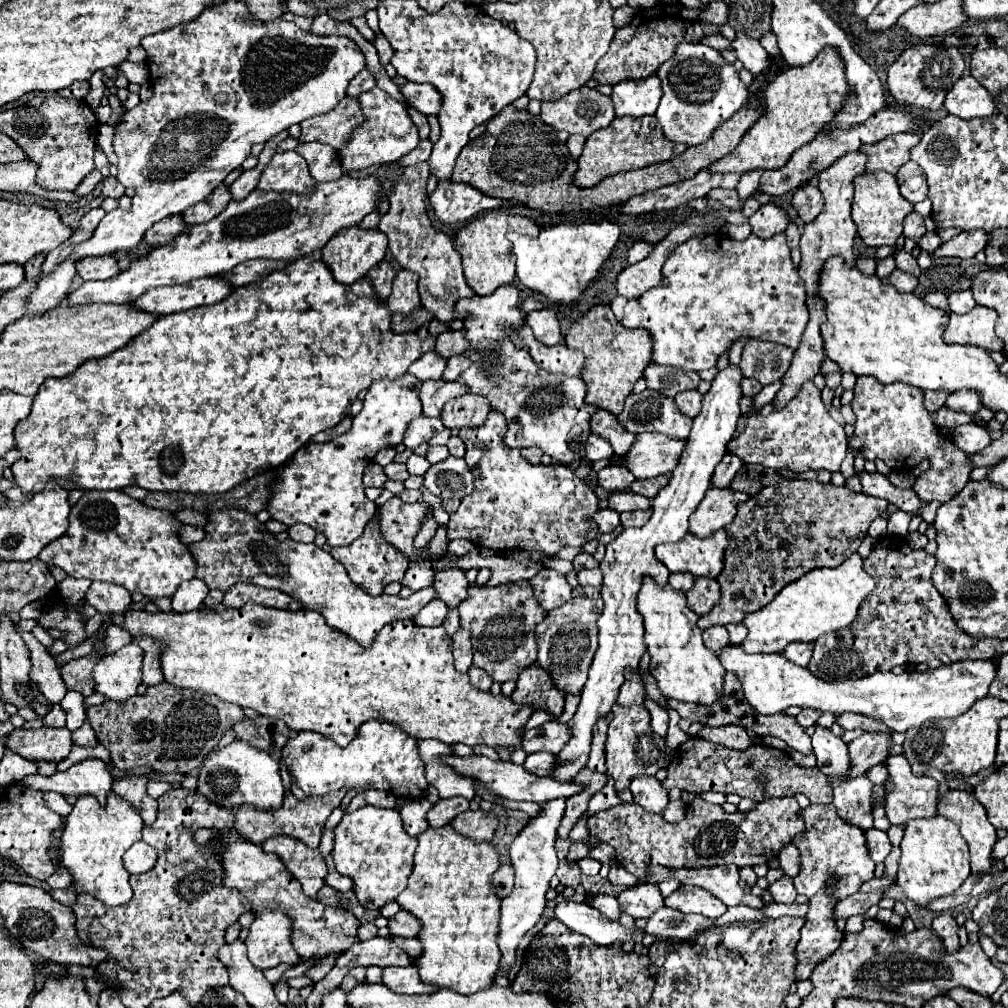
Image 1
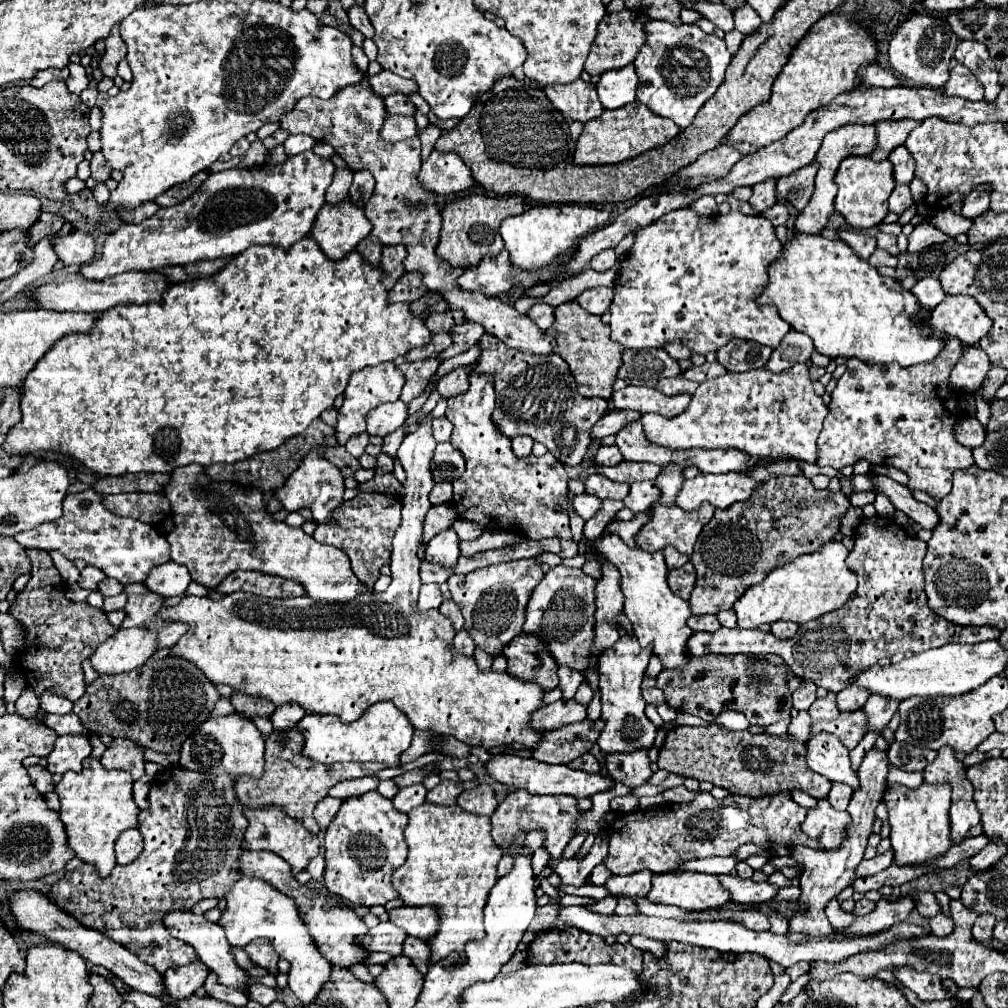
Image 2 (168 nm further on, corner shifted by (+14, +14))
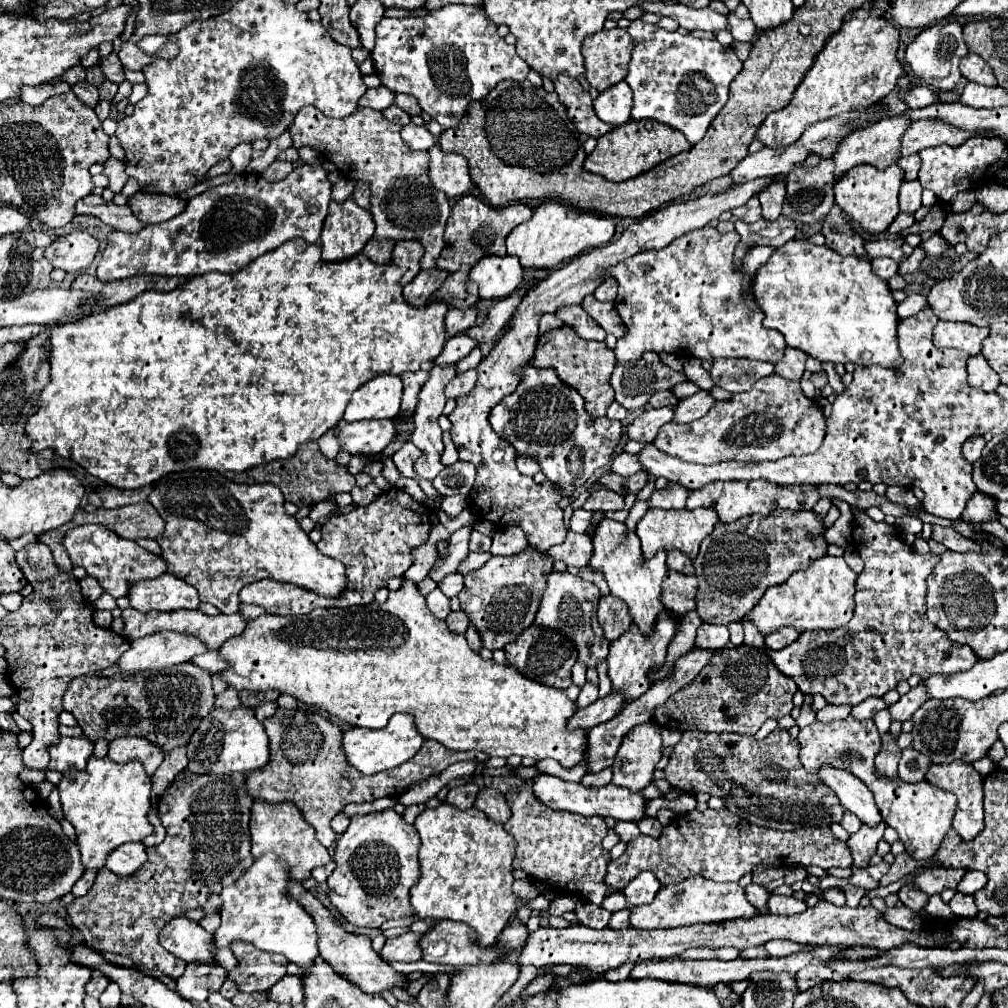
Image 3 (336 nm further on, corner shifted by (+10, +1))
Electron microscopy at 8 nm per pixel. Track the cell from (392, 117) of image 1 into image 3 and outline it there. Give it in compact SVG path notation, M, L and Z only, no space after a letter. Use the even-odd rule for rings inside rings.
M415 123L405 125L401 129L401 137L405 141L405 145L409 149L429 149L431 145L435 145L435 137L427 131L427 127L417 127Z

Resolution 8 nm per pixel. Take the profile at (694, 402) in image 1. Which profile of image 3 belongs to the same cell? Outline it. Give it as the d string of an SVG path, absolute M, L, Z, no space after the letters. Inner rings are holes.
M657 391L649 399L651 407L675 407L677 403L679 403L679 399L671 391Z

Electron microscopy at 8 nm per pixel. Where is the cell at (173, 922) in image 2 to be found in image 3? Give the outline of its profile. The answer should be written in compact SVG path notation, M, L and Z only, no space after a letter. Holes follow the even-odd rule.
M187 917L171 919L159 933L161 945L187 963L219 965L215 959L215 941L199 923Z

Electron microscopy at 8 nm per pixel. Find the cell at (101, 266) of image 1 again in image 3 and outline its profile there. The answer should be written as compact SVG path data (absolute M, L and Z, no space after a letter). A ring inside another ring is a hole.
M73 231L55 239L45 249L45 257L55 269L63 269L65 273L81 273L93 263L97 251L99 241L95 237L91 237L87 231Z

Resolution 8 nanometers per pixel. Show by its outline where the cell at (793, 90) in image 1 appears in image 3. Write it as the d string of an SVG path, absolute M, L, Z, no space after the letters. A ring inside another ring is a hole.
M863 9L849 13L843 19L841 29L833 33L825 47L817 53L811 69L795 89L791 103L785 109L771 113L761 127L757 127L755 139L761 141L763 147L787 147L795 143L813 123L879 103L893 91L897 79L903 75L903 67L897 61L897 49L899 31L889 21L873 17Z

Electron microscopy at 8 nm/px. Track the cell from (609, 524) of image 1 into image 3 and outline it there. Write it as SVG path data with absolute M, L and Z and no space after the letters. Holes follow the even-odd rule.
M575 509L573 511L573 517L571 517L571 531L575 533L585 533L587 527L591 525L591 519L593 519L593 513L585 511L585 509Z

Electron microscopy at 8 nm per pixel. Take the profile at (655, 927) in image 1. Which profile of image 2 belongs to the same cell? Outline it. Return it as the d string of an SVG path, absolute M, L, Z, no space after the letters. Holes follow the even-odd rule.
M619 898L615 914L637 914L637 904L631 898Z

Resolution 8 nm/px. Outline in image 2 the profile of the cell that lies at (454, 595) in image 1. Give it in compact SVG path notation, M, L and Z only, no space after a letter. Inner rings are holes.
M453 528L439 532L425 546L425 560L427 562L437 562L445 568L453 568L457 564L457 558L459 558L459 536Z

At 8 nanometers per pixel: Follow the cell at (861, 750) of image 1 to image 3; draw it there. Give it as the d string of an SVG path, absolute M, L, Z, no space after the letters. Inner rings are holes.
M921 683L911 689L907 695L901 695L901 699L893 705L889 705L889 713L891 713L891 719L893 721L907 721L911 719L911 715L925 703L925 689L921 687Z

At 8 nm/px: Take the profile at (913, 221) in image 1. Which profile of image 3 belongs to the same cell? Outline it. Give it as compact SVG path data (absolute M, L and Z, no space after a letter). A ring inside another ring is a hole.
M905 181L901 185L899 207L903 213L915 213L921 207L921 185L917 181Z

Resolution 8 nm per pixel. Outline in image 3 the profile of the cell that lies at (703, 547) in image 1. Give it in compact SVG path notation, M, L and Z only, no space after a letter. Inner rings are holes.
M649 509L645 513L645 517L637 523L637 537L641 539L641 549L643 549L643 557L645 559L653 559L657 551L665 549L665 551L681 551L683 555L687 557L695 557L697 551L699 551L699 545L701 545L701 539L705 539L715 523L719 521L717 513L713 509L693 509L693 511L687 511L687 509L681 509L681 511L661 511L661 509Z

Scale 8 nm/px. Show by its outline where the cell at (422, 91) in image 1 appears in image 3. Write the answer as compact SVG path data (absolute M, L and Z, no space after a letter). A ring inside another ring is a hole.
M377 87L377 89L367 89L367 93L361 97L361 107L371 107L375 111L383 111L389 105L395 103L395 91L389 87Z

